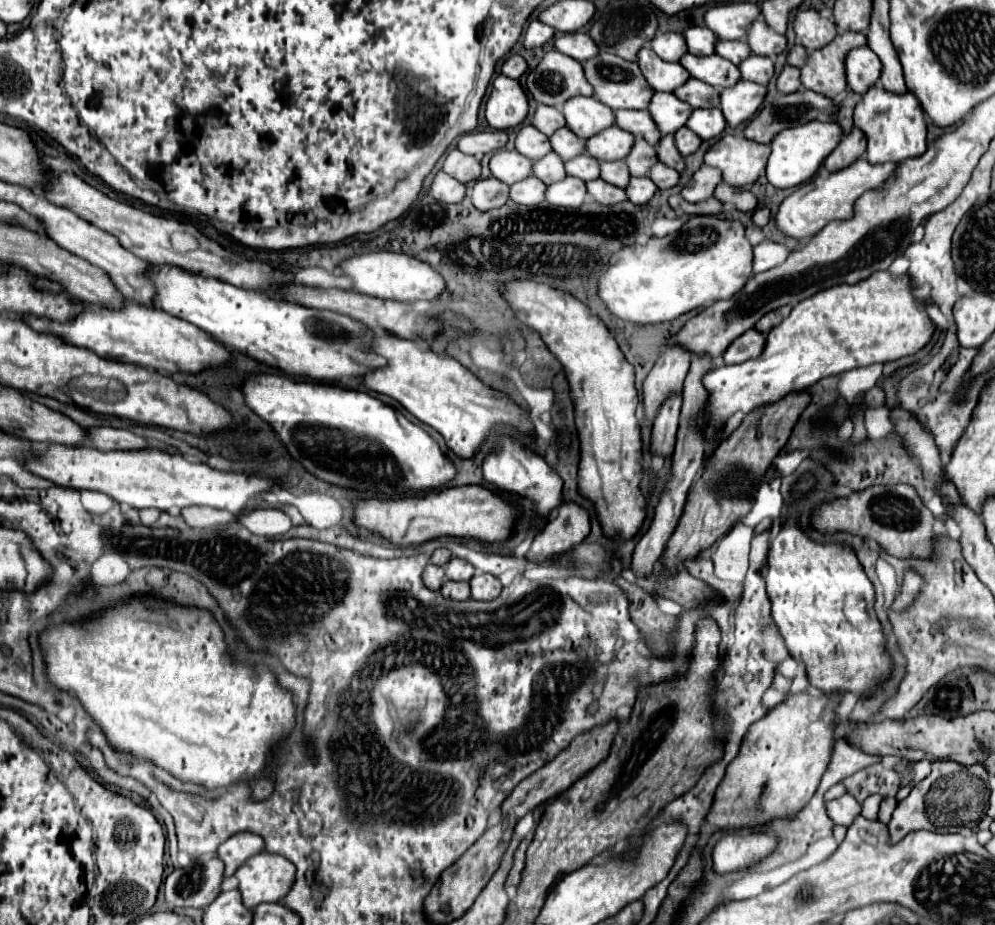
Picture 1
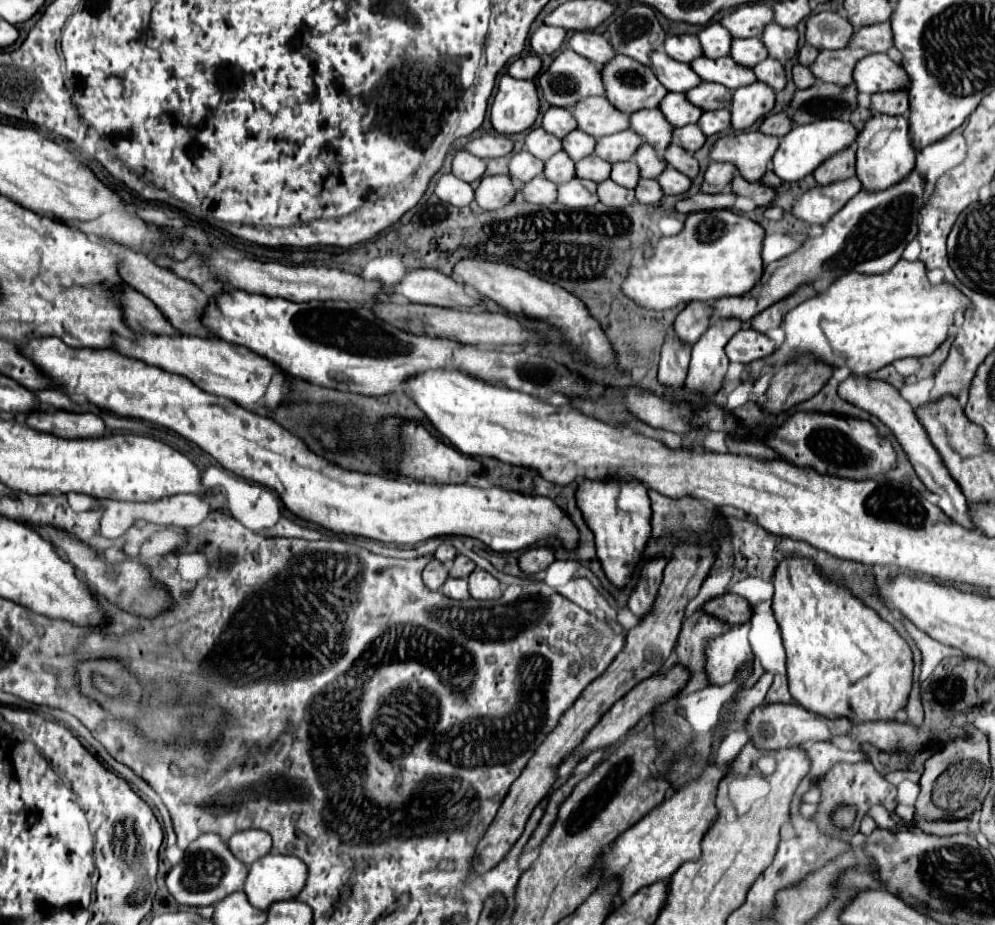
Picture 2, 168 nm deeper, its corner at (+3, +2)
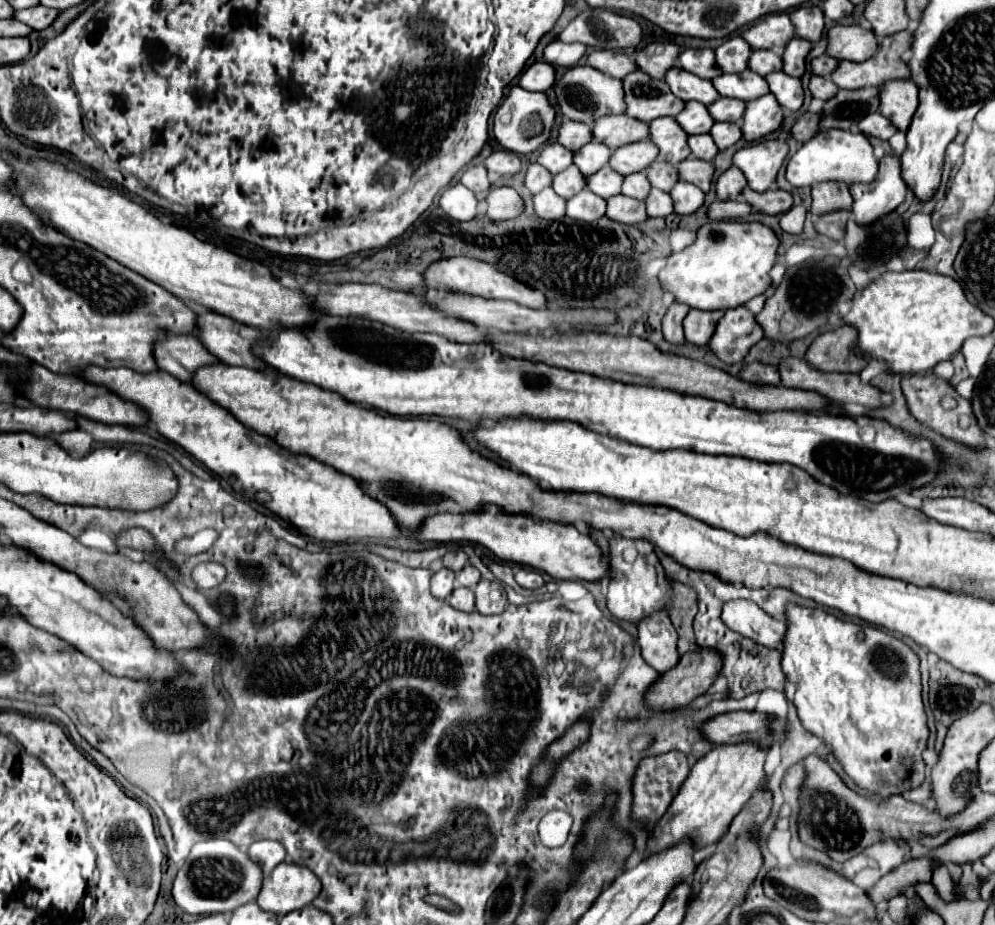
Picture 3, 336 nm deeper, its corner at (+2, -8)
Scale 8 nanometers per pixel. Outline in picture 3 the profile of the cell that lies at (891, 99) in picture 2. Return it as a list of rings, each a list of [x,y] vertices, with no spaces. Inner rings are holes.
[[[870,113],[866,115],[860,123],[858,123],[858,131],[868,135],[868,137],[878,137],[882,141],[888,141],[896,129],[892,127],[892,123],[888,123],[888,119],[882,115],[882,113]]]

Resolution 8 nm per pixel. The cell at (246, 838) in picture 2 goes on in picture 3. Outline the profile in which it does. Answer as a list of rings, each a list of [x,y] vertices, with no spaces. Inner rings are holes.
[[[256,841],[250,845],[248,855],[252,857],[252,861],[260,863],[264,875],[268,875],[276,865],[286,859],[286,849],[278,841]]]

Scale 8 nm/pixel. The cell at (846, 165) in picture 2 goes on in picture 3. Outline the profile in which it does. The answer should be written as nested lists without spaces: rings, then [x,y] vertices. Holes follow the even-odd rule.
[[[820,183],[812,187],[812,207],[810,213],[814,217],[840,211],[840,209],[850,209],[854,203],[850,191],[842,183]]]

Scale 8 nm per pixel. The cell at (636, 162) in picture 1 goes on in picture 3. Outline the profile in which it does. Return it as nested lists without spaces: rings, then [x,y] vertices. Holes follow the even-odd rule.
[[[654,161],[646,173],[648,173],[650,185],[666,193],[670,193],[672,187],[678,183],[678,171],[670,163],[664,163],[664,161]]]

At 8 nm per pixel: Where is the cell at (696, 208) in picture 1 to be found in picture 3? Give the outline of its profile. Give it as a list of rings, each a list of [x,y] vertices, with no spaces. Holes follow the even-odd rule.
[[[714,201],[708,207],[708,217],[718,219],[718,221],[738,219],[738,217],[748,215],[748,213],[752,213],[752,205],[746,201],[744,203],[742,201]]]

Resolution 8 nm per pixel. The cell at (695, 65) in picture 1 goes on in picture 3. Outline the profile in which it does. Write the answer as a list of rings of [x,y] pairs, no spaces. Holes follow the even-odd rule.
[[[746,69],[742,73],[724,73],[716,79],[712,79],[712,83],[716,85],[716,91],[722,97],[736,97],[742,101],[752,101],[770,91],[766,79],[756,75],[750,69]]]

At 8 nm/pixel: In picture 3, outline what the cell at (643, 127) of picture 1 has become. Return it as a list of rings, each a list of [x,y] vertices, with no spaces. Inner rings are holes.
[[[660,117],[650,123],[650,141],[660,149],[660,159],[678,165],[690,157],[688,133],[676,123],[674,117]]]

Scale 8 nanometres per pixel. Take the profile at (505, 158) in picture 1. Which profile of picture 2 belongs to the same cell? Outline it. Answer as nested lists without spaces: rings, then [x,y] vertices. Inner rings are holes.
[[[519,151],[519,153],[511,155],[511,159],[509,159],[509,177],[513,181],[527,183],[527,181],[531,181],[533,177],[537,177],[541,173],[543,173],[543,161],[539,161],[531,153]]]

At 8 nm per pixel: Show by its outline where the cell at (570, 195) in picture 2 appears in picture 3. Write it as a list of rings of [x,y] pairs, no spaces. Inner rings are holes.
[[[584,189],[578,195],[574,195],[572,199],[568,199],[566,215],[576,221],[592,223],[606,215],[606,201],[598,195],[594,195],[590,189]]]

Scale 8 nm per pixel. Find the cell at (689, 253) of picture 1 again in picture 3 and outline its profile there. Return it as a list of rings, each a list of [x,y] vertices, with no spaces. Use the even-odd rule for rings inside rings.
[[[710,221],[698,229],[696,241],[668,257],[658,279],[664,291],[670,291],[678,303],[694,309],[734,309],[746,305],[752,297],[766,293],[772,287],[770,269],[778,253],[776,233],[754,221]]]

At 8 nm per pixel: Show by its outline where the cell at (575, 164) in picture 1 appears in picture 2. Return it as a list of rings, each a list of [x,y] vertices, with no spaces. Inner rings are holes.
[[[589,155],[581,161],[575,163],[575,169],[577,169],[577,177],[581,179],[591,179],[591,181],[605,181],[609,177],[609,171],[611,171],[611,163],[603,161],[601,157],[597,155]]]

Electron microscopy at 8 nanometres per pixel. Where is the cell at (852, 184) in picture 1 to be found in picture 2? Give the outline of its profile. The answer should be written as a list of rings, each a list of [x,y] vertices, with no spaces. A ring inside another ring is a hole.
[[[857,175],[831,185],[815,185],[793,203],[791,215],[809,225],[823,225],[859,191],[861,181]]]

